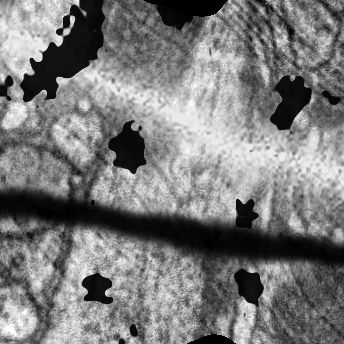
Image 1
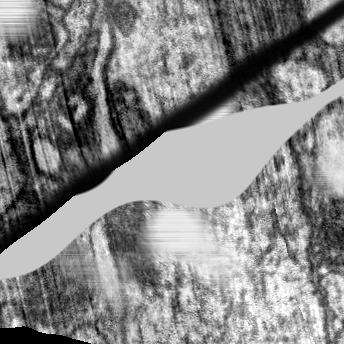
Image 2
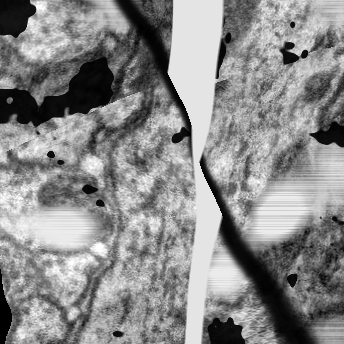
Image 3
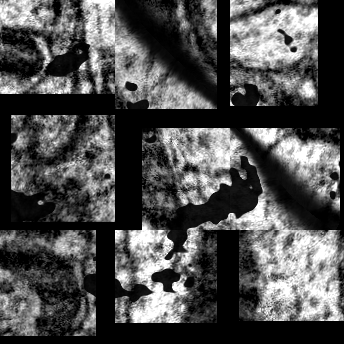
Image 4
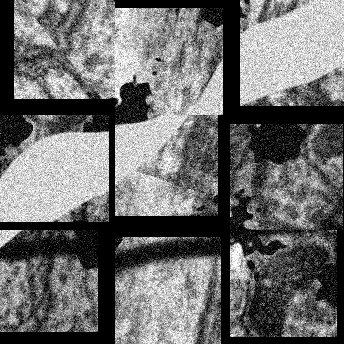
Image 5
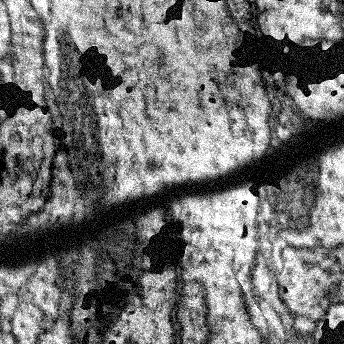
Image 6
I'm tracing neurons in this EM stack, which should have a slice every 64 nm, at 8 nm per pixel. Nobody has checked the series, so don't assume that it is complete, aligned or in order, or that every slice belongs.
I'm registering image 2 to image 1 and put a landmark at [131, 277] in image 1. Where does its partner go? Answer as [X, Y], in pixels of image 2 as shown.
[235, 285]

